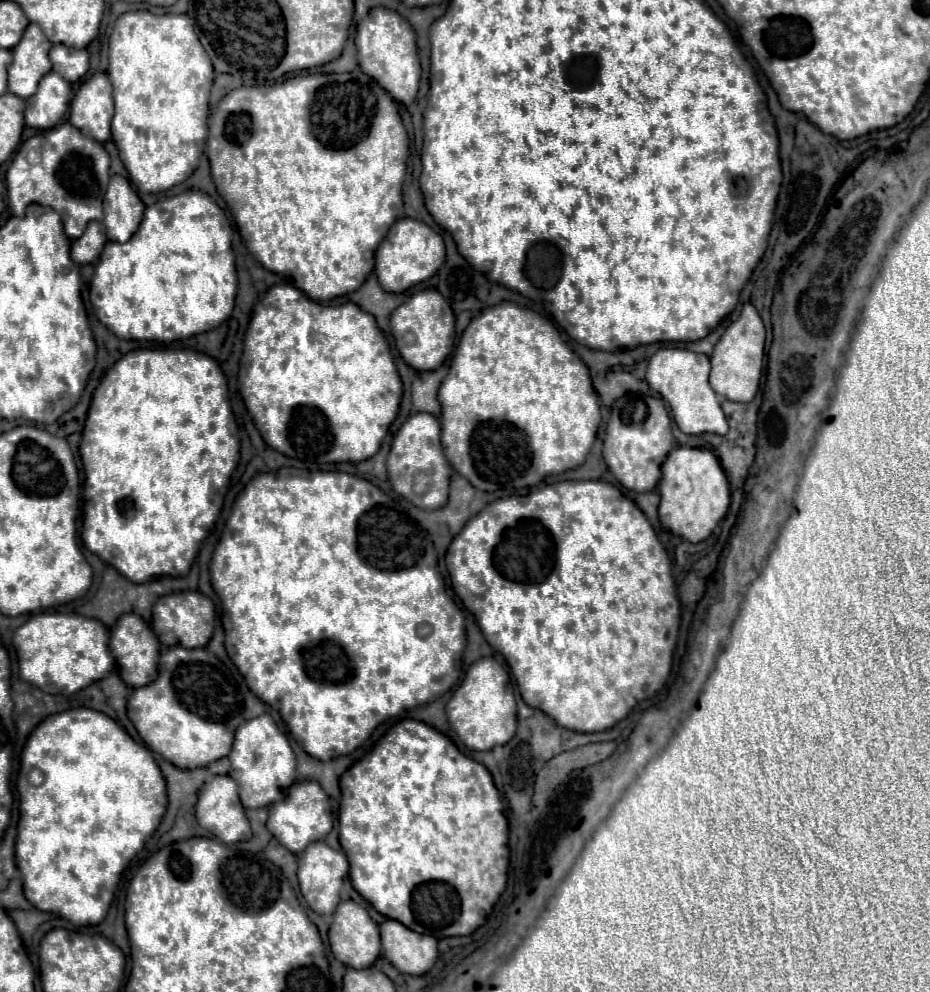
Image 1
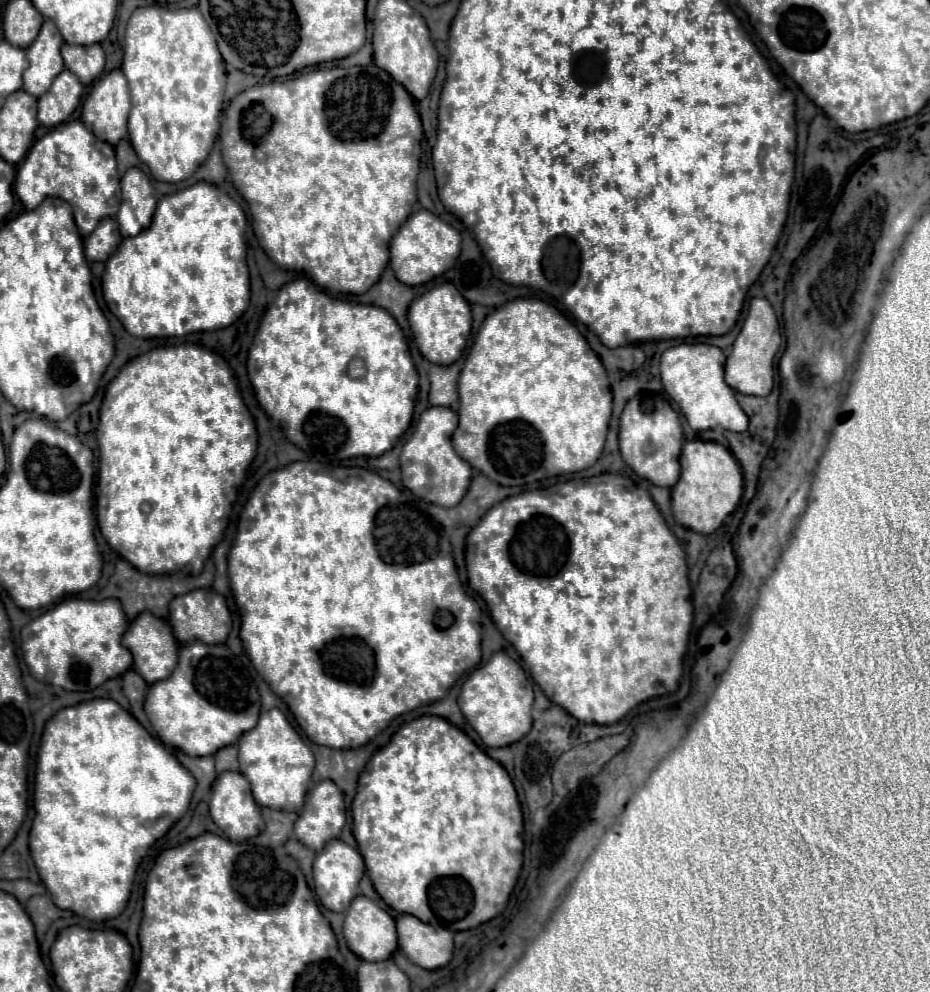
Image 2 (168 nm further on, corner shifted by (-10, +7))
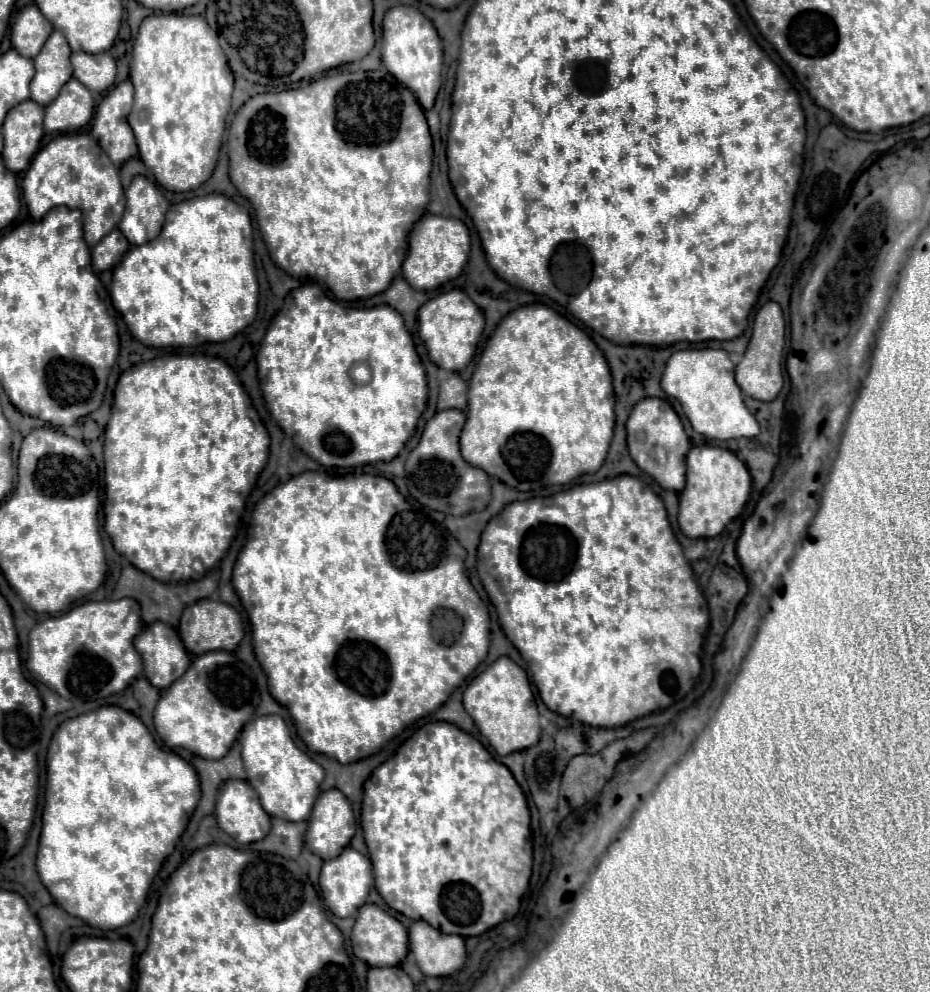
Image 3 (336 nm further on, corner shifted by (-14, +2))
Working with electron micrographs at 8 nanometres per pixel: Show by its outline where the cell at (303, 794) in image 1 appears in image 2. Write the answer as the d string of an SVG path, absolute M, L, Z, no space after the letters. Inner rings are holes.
M320 781L308 795L298 819L294 821L294 835L300 843L314 851L322 851L326 841L340 837L342 817L346 823L344 795L332 781Z

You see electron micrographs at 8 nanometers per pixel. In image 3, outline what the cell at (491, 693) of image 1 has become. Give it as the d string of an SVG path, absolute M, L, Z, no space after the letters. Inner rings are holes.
M508 656L498 658L472 680L472 684L464 690L464 708L474 718L480 734L488 738L500 756L512 754L514 750L526 750L540 740L538 710L528 676Z

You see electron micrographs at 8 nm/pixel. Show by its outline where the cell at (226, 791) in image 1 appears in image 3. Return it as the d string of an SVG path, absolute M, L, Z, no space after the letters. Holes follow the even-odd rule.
M244 780L224 782L214 816L218 826L238 844L258 842L270 832L270 816L260 806L258 794Z

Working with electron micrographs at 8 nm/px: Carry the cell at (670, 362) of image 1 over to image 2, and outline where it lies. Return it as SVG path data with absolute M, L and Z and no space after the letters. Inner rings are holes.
M682 343L670 347L662 353L660 359L660 377L666 393L680 405L688 425L696 431L722 427L728 431L746 431L748 417L740 409L738 401L734 399L734 391L724 383L724 353L706 343Z

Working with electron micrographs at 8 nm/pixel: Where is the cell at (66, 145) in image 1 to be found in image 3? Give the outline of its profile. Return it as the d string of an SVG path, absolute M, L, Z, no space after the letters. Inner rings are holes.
M85 131L62 134L46 144L26 170L22 190L24 202L36 220L54 206L82 210L84 238L90 248L120 224L126 204L118 170L98 148L96 140Z

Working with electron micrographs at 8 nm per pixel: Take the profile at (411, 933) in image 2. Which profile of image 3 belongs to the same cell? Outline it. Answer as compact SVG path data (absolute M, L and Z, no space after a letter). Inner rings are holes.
M424 920L410 926L410 952L426 976L450 976L462 970L466 946L462 936L442 934Z

